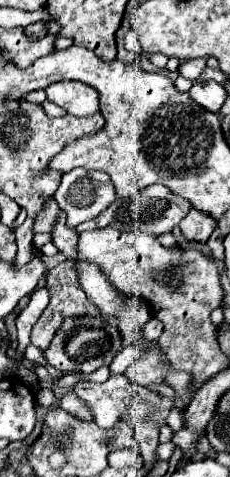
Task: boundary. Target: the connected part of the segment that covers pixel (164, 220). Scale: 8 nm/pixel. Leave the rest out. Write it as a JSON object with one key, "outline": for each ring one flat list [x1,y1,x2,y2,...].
{"outline":[[149,185,143,191,139,191,133,197,127,199,115,199,103,213,99,213,97,217,93,217,91,221,85,221,81,225,77,225,77,233,87,231,87,229,101,229,101,227,113,227,113,229,123,229,123,231,147,231,153,233,155,237,159,237,163,231,171,231,175,225,179,225,179,221,187,215,187,211,191,209,191,203,175,193,171,193,165,185]]}

